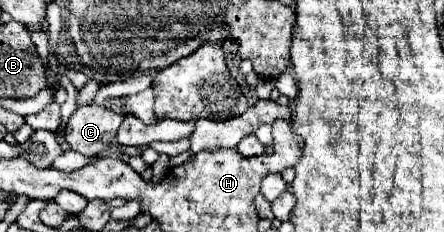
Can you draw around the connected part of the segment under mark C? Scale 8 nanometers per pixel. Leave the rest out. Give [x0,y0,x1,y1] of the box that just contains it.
[64,104,122,156]

